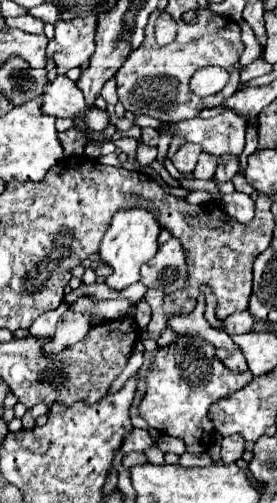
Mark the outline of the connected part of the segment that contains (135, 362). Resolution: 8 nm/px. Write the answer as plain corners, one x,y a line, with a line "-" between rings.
132,352
132,356
130,356
130,360
128,360
126,368
124,368
124,370
122,370
122,374
112,382
110,392
116,392
118,388
122,388
122,384
130,378
130,374
132,374
132,372
136,372
136,370
142,366
142,362
144,362
144,352

